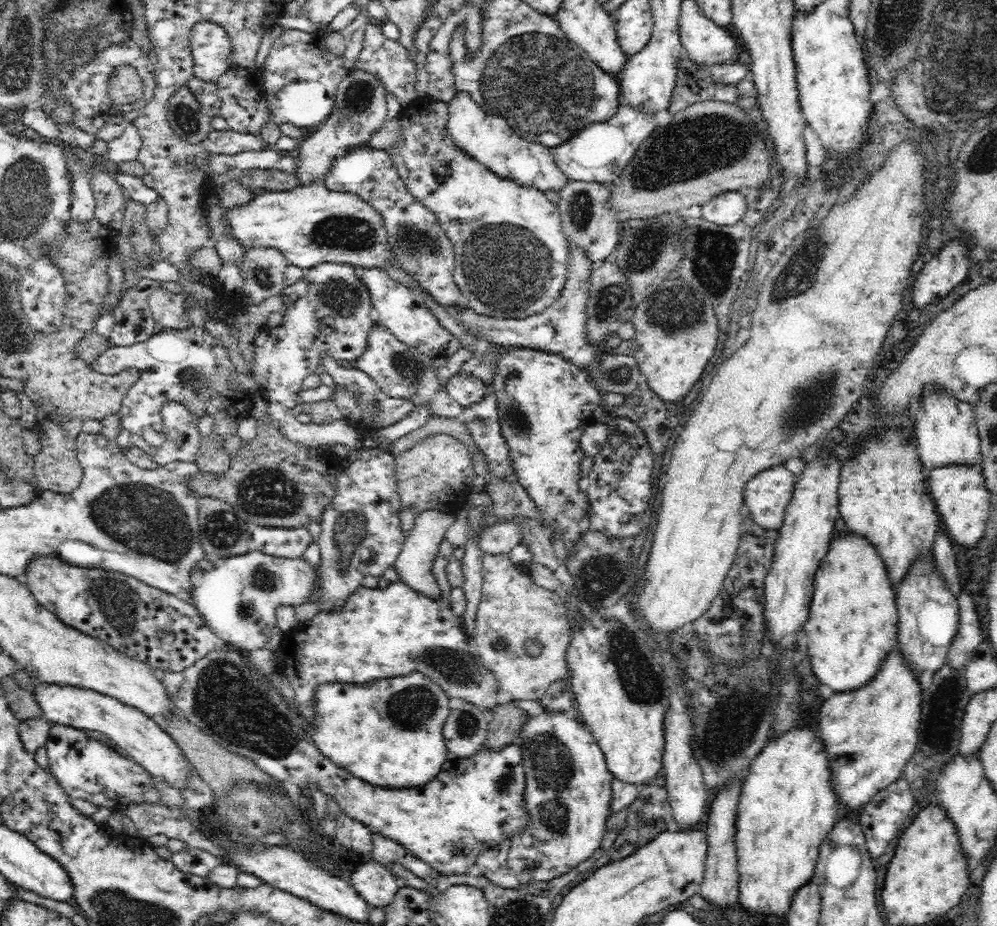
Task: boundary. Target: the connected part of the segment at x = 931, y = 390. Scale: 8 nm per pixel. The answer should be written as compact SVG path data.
M926 385L921 392L916 414L916 442L918 456L926 470L949 464L981 465L981 444L978 427L974 420L974 407L956 396L944 392L944 388Z

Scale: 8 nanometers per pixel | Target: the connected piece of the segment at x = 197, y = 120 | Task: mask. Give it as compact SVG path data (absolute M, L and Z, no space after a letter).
M187 85L181 86L169 98L167 119L177 136L190 144L203 143L213 129L211 118L201 111L200 103Z

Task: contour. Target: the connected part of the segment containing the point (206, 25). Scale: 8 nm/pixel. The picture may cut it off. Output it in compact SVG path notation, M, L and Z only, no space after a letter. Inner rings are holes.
M209 21L194 24L191 34L193 71L202 82L217 83L233 65L229 63L232 44L226 31L219 25Z

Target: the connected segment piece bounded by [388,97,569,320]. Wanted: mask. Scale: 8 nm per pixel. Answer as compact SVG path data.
M416 98L402 111L402 140L388 154L418 202L434 211L455 251L454 281L462 291L464 306L478 315L521 320L542 312L558 300L566 280L568 240L562 232L561 214L544 191L522 186L496 175L486 165L462 151L447 131L448 103L434 98Z

